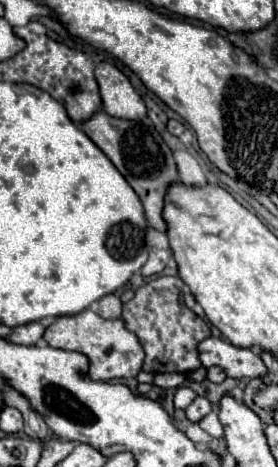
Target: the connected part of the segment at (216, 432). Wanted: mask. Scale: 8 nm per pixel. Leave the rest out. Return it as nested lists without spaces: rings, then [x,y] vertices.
[[[211,411],[205,419],[201,419],[199,425],[201,425],[201,429],[205,429],[211,437],[217,437],[217,439],[223,437],[223,427],[221,427],[221,423],[219,423],[215,411]]]

